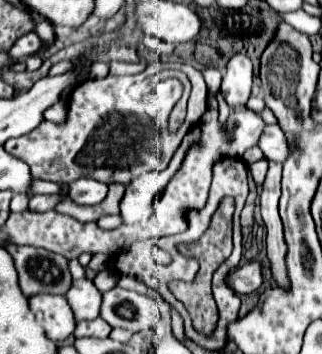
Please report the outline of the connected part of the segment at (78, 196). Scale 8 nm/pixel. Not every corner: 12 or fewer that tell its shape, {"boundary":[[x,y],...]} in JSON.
{"boundary":[[77,179],[67,193],[77,205],[97,205],[107,185]]}

